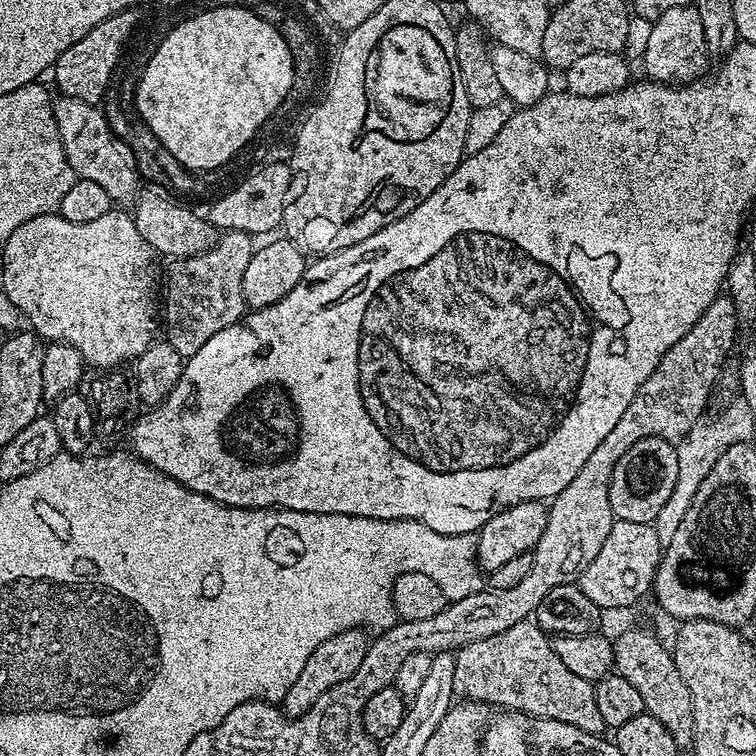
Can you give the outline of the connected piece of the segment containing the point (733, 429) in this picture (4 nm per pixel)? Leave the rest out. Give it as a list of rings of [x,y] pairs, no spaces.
[[[736,398],[736,401],[725,412],[718,413],[713,420],[707,420],[697,422],[688,435],[676,444],[678,479],[674,481],[674,494],[670,494],[670,498],[666,498],[666,506],[662,506],[662,510],[658,510],[658,518],[654,522],[656,533],[662,542],[674,538],[686,510],[690,510],[690,506],[694,502],[694,494],[698,494],[698,486],[702,486],[706,474],[710,474],[714,462],[718,462],[718,458],[722,458],[722,454],[730,446],[741,445],[753,439],[751,436],[754,417],[750,414],[748,407],[744,405],[743,399]]]

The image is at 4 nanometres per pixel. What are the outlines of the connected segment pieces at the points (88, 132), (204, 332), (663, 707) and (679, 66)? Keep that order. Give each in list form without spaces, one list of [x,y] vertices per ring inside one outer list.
[[[63,94],[57,95],[52,102],[52,113],[58,126],[62,150],[66,154],[66,162],[70,162],[79,179],[102,186],[102,190],[110,194],[113,202],[128,206],[135,201],[142,184],[136,167],[136,154],[125,140],[116,136],[109,117],[103,116],[100,110],[97,105],[87,104]]]
[[[224,232],[217,239],[213,248],[197,256],[186,256],[175,261],[176,264],[168,272],[168,285],[162,288],[162,332],[165,332],[166,343],[174,346],[178,354],[185,358],[198,354],[218,334],[218,330],[226,330],[226,326],[237,324],[245,315],[246,305],[242,294],[242,277],[246,275],[246,265],[254,251],[253,237],[246,232]]]
[[[628,628],[620,637],[615,637],[616,650],[615,671],[626,682],[631,682],[642,694],[644,711],[649,712],[674,738],[677,749],[693,747],[692,731],[694,730],[694,706],[690,702],[690,690],[686,690],[686,682],[682,682],[682,674],[678,674],[678,666],[674,662],[669,645],[663,644],[652,632],[644,628]]]
[[[678,6],[674,10],[666,10],[662,18],[652,21],[650,39],[642,57],[643,75],[647,79],[659,80],[661,84],[686,84],[689,80],[697,79],[707,69],[704,67],[708,61],[710,55],[696,7]]]

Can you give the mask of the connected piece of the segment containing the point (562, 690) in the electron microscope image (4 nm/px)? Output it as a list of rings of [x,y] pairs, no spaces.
[[[531,619],[510,626],[510,630],[502,630],[502,634],[494,634],[494,638],[482,638],[459,649],[452,691],[464,702],[497,704],[500,710],[566,722],[578,726],[578,730],[600,734],[606,728],[598,710],[593,681],[573,674],[558,659],[558,654],[554,654],[551,639]]]

